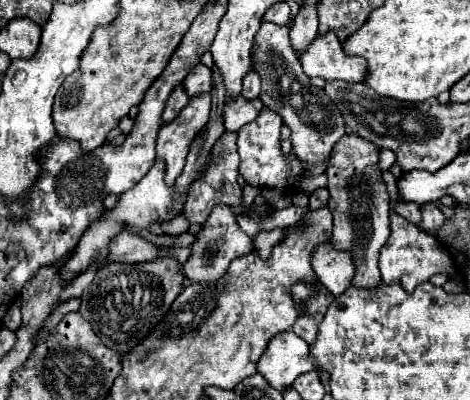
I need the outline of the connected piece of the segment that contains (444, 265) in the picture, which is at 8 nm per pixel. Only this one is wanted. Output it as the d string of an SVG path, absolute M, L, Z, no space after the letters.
M390 170L383 171L382 177L390 195L390 221L392 221L392 235L386 241L386 245L380 249L380 273L382 273L382 281L386 285L400 283L404 291L414 291L420 283L428 281L436 273L452 275L454 273L454 263L452 263L450 253L438 243L438 239L434 235L422 233L414 223L408 223L398 213L394 213L394 199L398 198L397 181Z

